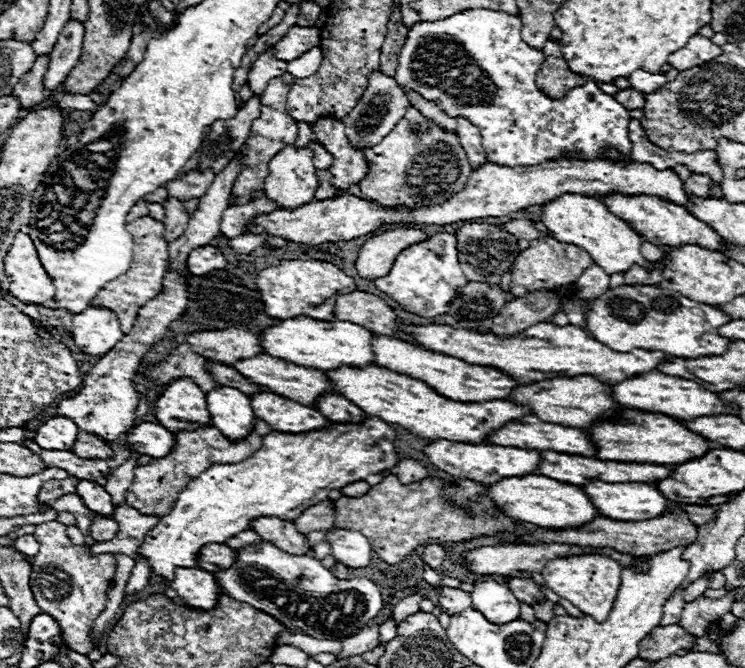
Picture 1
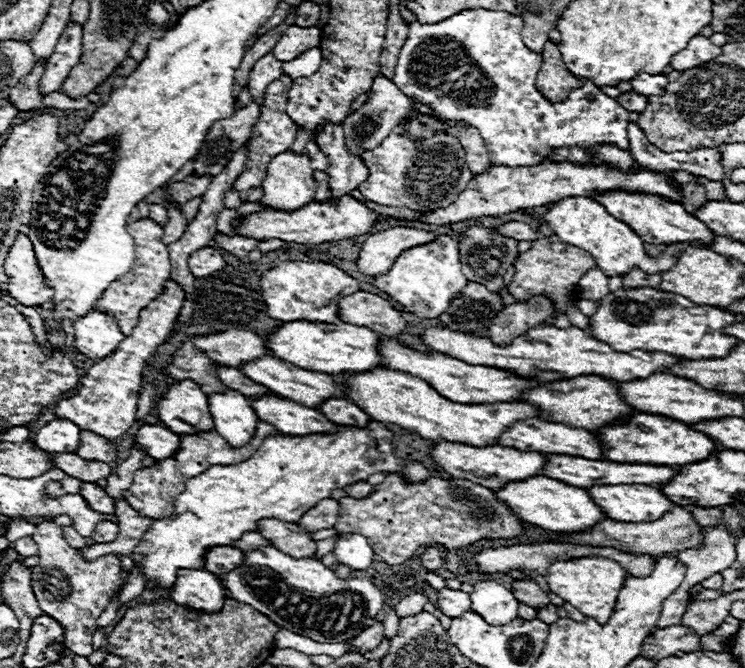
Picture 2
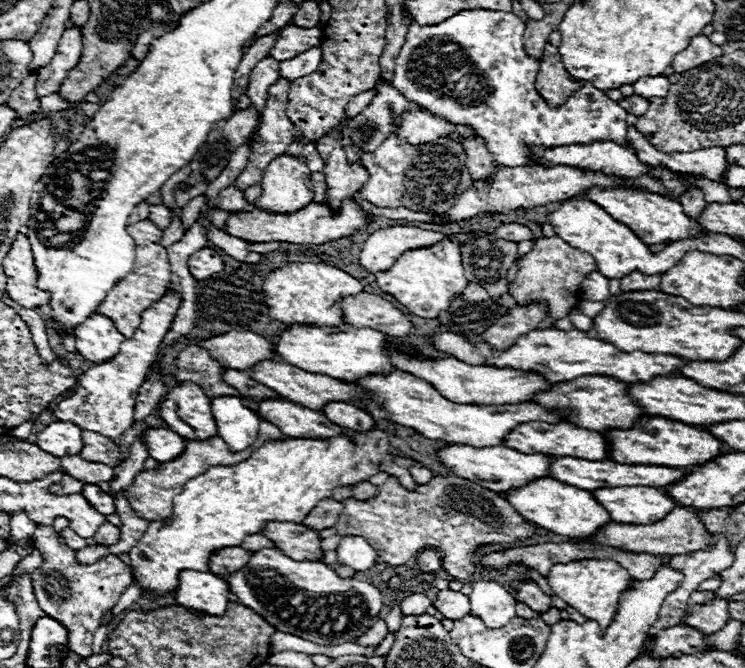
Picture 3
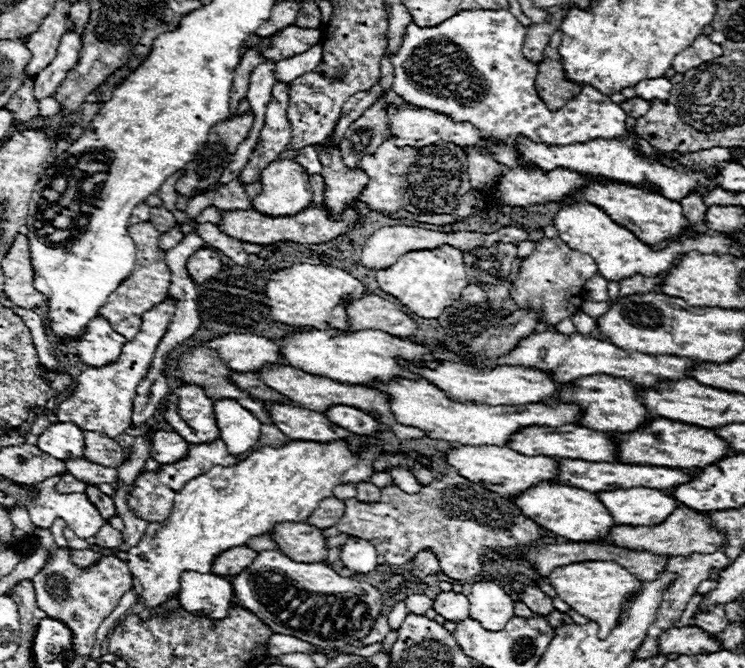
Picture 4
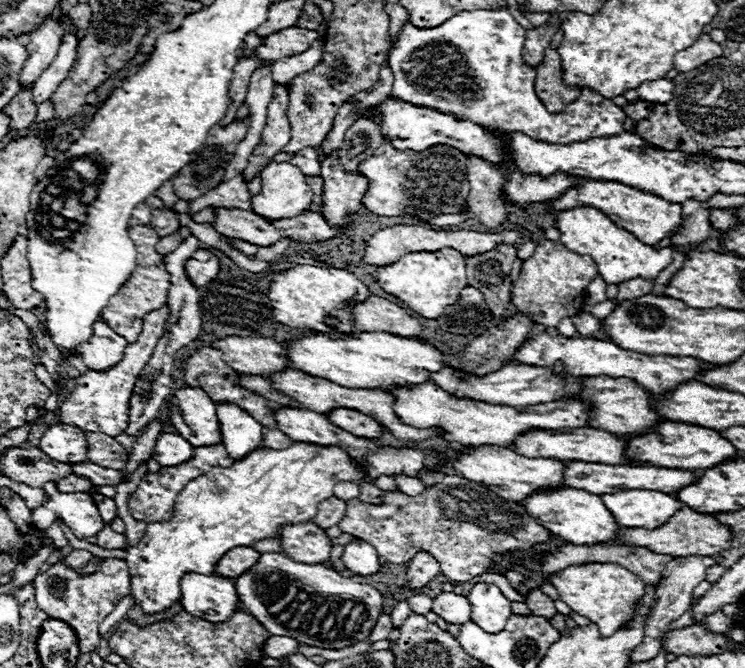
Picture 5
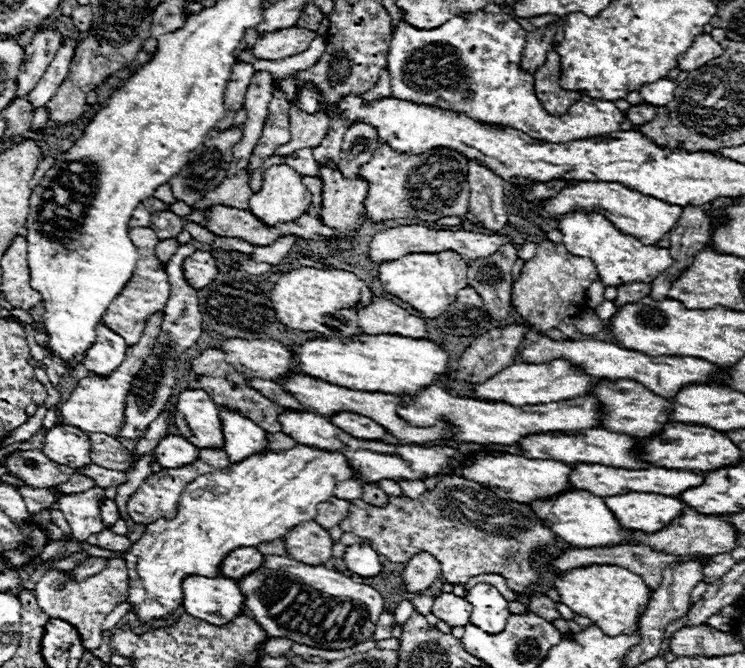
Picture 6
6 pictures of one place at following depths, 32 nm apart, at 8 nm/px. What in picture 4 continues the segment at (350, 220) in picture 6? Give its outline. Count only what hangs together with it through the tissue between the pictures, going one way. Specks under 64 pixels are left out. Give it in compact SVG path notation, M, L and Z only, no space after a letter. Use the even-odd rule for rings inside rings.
M326 138L322 144L318 144L318 154L322 160L322 176L326 180L326 200L324 206L328 206L328 212L332 218L340 218L346 204L356 204L356 198L368 184L368 174L362 168L348 168L342 160L342 152L338 146L328 144L330 138Z

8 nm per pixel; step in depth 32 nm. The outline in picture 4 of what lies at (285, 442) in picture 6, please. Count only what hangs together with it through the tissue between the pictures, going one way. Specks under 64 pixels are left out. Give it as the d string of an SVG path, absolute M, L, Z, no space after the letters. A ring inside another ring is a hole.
M262 424L260 426L260 440L258 444L264 446L264 444L272 444L272 446L280 446L284 442L290 442L288 436L284 436L274 424Z

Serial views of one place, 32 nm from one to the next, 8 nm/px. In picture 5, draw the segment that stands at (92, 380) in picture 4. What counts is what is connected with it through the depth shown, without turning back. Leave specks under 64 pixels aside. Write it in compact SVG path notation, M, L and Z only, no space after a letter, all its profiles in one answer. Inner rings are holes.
M164 304L158 310L148 312L144 316L144 326L142 326L138 340L124 348L124 356L116 366L112 366L104 372L86 370L86 374L78 376L76 388L72 390L70 398L66 402L62 402L56 410L58 420L64 424L74 424L84 432L104 432L112 438L116 438L120 432L124 432L128 426L128 410L130 410L130 398L132 398L134 384L142 376L142 370L148 364L148 358L152 356L152 352L156 348L156 342L164 334L164 324L168 320L168 314L170 314L168 304Z

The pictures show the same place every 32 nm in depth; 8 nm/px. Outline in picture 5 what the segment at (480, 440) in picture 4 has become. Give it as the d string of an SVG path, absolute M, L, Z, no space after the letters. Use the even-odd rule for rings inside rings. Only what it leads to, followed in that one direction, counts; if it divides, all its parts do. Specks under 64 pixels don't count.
M422 382L416 386L400 386L390 390L394 396L394 412L402 424L414 428L438 428L440 438L458 444L472 446L508 446L516 434L530 428L586 428L588 426L588 404L580 400L558 400L536 406L494 406L476 400L458 400L438 388L432 382Z

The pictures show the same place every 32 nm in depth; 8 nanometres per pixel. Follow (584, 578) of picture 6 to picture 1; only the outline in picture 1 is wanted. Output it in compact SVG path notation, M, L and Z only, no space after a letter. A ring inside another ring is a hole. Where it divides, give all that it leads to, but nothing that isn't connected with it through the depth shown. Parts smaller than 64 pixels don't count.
M580 554L580 556L564 556L548 562L542 570L542 578L546 586L556 592L560 598L566 598L574 606L578 606L584 614L592 616L596 622L604 622L606 614L612 610L618 586L620 586L622 566L606 556L598 554Z

